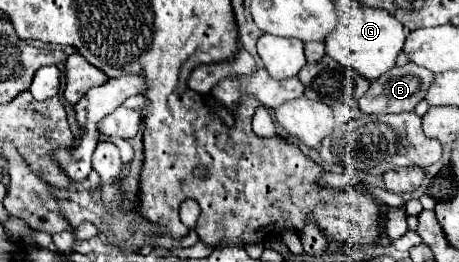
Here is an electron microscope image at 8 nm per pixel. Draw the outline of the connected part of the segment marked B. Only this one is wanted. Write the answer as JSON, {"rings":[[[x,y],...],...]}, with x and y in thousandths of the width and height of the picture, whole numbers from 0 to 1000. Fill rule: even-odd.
{"rings":[[[889,240],[858,256],[832,294],[815,302],[806,340],[780,378],[784,431],[841,439],[898,424],[924,370],[946,302],[946,279]]]}

